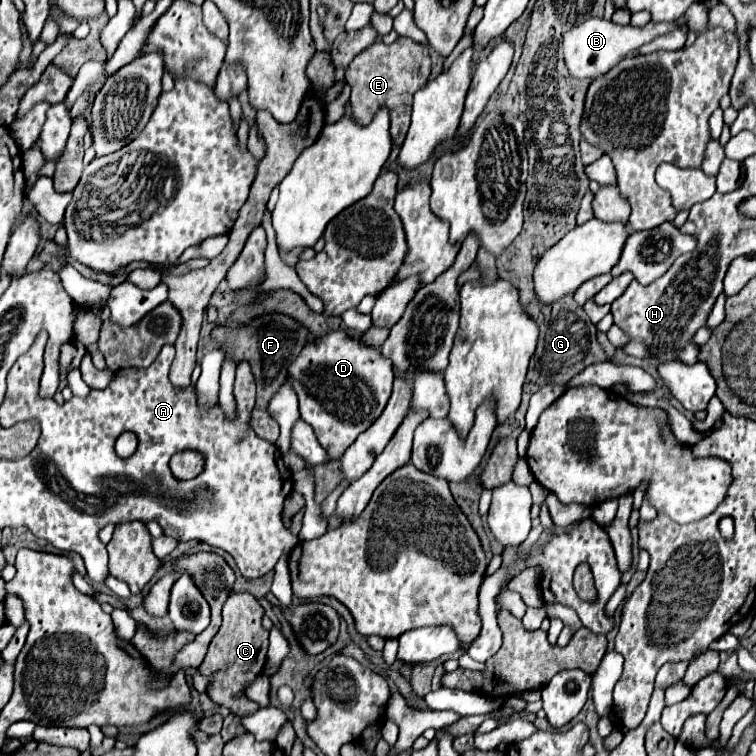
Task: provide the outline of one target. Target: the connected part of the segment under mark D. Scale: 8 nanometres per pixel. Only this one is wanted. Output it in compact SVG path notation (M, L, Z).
M330 330L308 342L290 364L288 376L298 396L300 418L308 422L320 446L328 452L326 462L340 460L346 448L374 424L392 392L392 362L380 356L380 348L364 344L346 330Z

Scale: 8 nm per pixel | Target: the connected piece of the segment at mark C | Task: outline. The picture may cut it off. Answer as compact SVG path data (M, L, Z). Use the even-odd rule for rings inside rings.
M232 592L230 598L224 604L222 616L224 622L214 636L214 640L208 646L206 658L200 664L198 672L202 676L208 676L208 696L216 702L226 706L232 714L244 716L250 712L256 712L260 706L244 694L244 690L254 682L258 676L258 670L264 670L266 664L266 650L268 650L268 630L262 628L262 614L264 608L258 604L258 600L248 592Z

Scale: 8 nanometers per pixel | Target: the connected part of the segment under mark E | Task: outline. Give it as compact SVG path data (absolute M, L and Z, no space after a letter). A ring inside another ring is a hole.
M396 38L394 44L386 46L382 42L374 42L370 48L360 52L346 70L346 84L352 88L350 106L352 118L358 124L370 124L376 108L388 106L390 110L390 136L394 144L402 144L410 126L410 110L412 110L412 96L416 90L424 88L430 76L430 54L426 44L418 44L410 38Z

